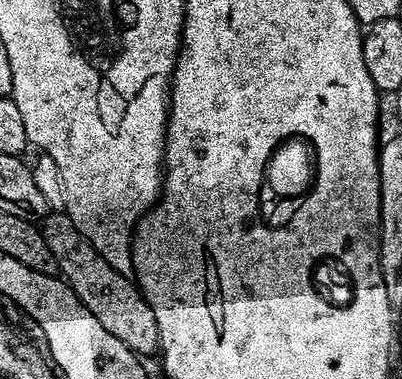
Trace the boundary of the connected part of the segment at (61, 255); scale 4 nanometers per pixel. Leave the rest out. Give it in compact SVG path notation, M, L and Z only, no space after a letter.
M49 213L43 219L42 233L50 252L54 252L63 281L68 283L78 300L94 316L94 320L98 320L98 324L102 324L110 336L118 336L118 340L122 340L122 344L126 344L138 356L155 355L160 350L158 320L154 320L154 312L135 281L106 264L104 257L85 240L67 213Z

